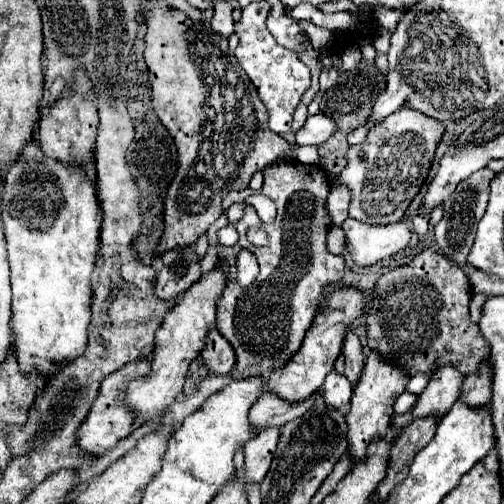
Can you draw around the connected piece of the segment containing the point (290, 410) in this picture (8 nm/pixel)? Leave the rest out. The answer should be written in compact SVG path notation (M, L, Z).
M262 394L252 404L248 420L256 432L266 430L266 428L282 428L286 422L308 412L312 404L314 404L314 396L312 400L304 400L304 404L284 404L284 400L280 400L278 396Z

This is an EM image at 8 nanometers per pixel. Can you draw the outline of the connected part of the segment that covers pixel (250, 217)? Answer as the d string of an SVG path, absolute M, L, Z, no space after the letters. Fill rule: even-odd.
M278 164L274 168L268 168L264 172L264 184L260 188L260 194L268 196L274 200L276 208L278 208L278 216L274 220L274 224L262 224L256 210L246 204L244 208L244 216L234 224L240 238L234 246L224 248L218 246L218 262L216 268L220 268L220 264L228 264L228 272L226 272L226 286L222 290L222 294L216 300L216 320L214 326L216 330L232 344L234 352L236 352L236 364L230 372L230 376L234 380L248 380L252 376L260 376L260 378L268 378L274 370L284 368L292 356L300 350L302 342L304 342L304 332L308 332L308 328L312 326L312 320L316 318L316 312L320 308L320 300L324 294L326 286L332 286L336 282L340 282L344 278L344 258L330 254L326 250L326 234L330 230L330 218L326 214L326 196L328 196L330 188L326 182L324 172L318 166L308 166L308 164ZM248 228L262 228L268 234L268 244L266 246L254 246L248 238L246 232ZM240 248L248 248L252 254L256 254L258 264L260 264L260 274L256 278L256 282L252 282L248 288L240 288L236 284L236 254Z

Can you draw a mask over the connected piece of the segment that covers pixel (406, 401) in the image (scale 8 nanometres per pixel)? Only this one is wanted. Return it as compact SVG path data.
M400 394L394 402L394 414L406 414L410 408L412 408L412 402L416 402L416 396L414 394Z

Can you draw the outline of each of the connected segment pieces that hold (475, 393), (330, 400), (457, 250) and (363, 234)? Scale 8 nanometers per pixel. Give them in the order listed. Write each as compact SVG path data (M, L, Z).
M488 364L480 368L480 376L466 376L462 382L460 396L466 396L466 404L470 408L484 408L492 396L492 382L488 380Z
M330 372L326 376L326 382L324 382L322 388L324 388L324 402L326 402L326 406L344 412L346 406L348 406L350 396L352 396L350 380L346 376L342 376L342 374Z
M482 168L480 172L474 172L468 180L460 182L458 188L452 192L452 196L448 200L444 200L444 204L442 204L444 216L442 216L440 224L436 226L436 244L442 250L440 252L442 256L446 256L448 260L452 260L460 266L466 264L466 258L468 258L470 248L472 248L474 238L476 238L476 226L486 212L492 178L494 178L494 172L490 172L488 168Z
M348 218L342 224L346 234L346 250L360 268L382 262L400 252L410 240L410 228L404 222L388 226L368 226Z

